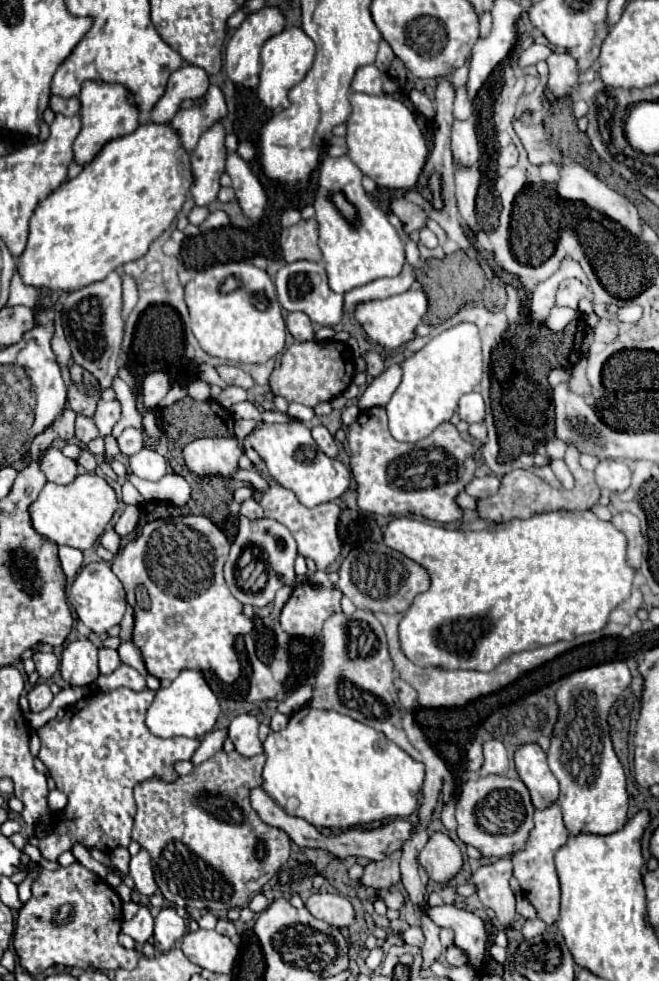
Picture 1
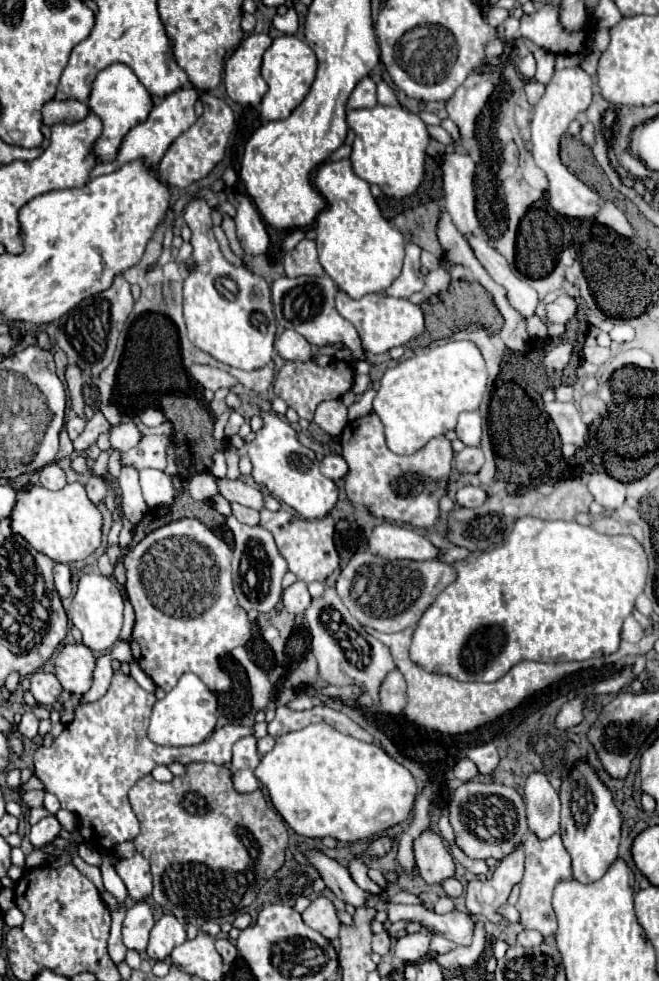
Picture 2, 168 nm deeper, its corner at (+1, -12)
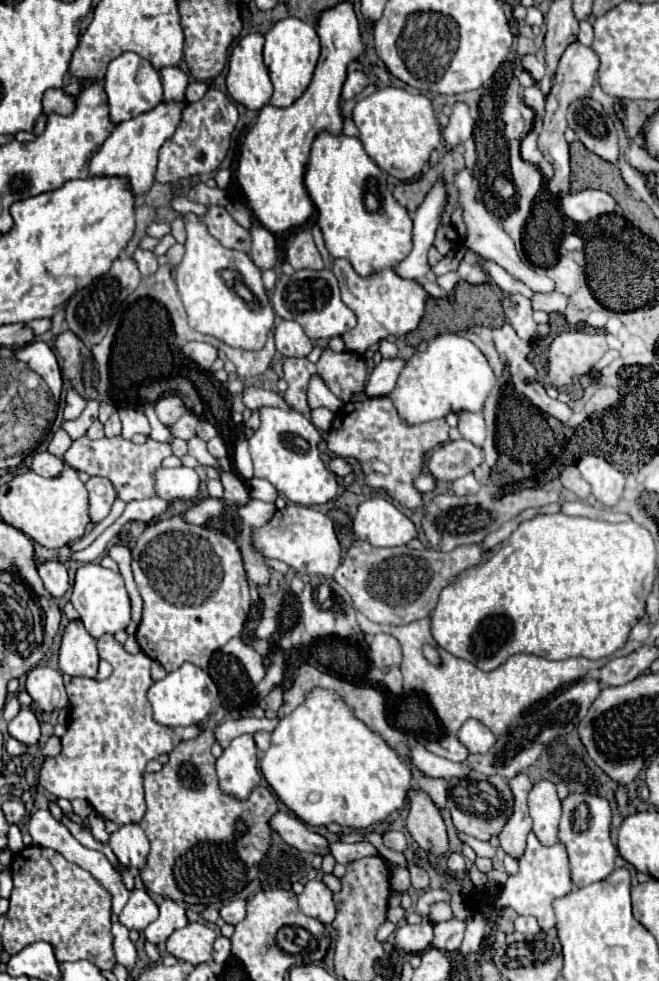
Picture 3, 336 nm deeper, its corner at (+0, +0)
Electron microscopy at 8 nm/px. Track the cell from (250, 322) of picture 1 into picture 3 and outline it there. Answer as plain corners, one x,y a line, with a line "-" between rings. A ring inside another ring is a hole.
188,214
186,218
186,254
180,266
176,268
176,284
182,296
182,304
188,314
188,322
194,330
214,336
234,348
244,350
260,350
272,332
274,326
274,310
262,286
262,274
250,262
250,256
238,250
224,248
196,214
-
224,270
234,270
242,276
242,282
252,292
252,300
240,298
224,280

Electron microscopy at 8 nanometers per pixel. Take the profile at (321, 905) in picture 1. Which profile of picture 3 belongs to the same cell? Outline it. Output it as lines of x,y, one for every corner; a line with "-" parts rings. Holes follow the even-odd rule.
310,880
304,884
304,892
298,894
298,906
302,914
316,918
322,924
330,924
336,916
332,892
320,880

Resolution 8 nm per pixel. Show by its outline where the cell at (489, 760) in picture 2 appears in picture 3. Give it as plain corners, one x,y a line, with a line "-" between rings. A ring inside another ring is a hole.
472,718
462,724
462,728
458,730
458,738
468,748
468,752
472,752
472,754
486,752
496,742
494,734
482,722
472,720

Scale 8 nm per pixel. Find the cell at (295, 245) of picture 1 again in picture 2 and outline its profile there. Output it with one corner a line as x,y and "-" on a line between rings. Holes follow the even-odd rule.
303,238
293,250
285,252
285,274
289,278
297,278
297,276
323,276
325,270
317,260
317,246
313,240

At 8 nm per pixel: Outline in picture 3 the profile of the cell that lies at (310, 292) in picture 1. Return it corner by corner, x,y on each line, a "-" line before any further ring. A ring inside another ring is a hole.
298,270
292,276
280,276
272,292
272,306
284,320
298,322
310,340
328,340
342,336
356,326
356,314
340,300
340,288
332,270

